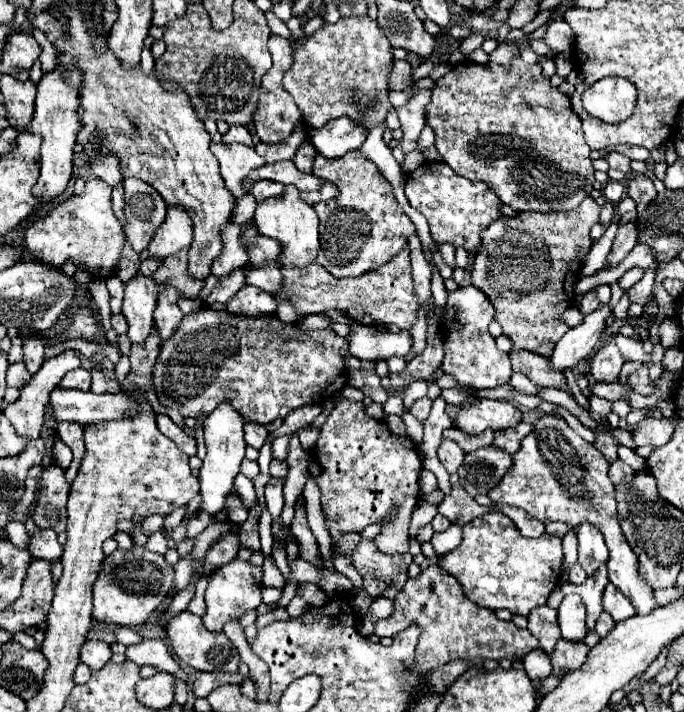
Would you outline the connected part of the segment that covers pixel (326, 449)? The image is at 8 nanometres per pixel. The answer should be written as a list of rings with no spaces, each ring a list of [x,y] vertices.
[[[341,400],[323,424],[311,456],[321,468],[315,482],[321,490],[321,508],[333,540],[349,532],[361,532],[369,524],[383,520],[397,504],[397,518],[375,538],[375,546],[383,554],[409,552],[409,522],[419,500],[419,472],[423,470],[423,462],[417,446],[407,436],[395,436],[385,428],[383,420],[367,416],[361,402]]]

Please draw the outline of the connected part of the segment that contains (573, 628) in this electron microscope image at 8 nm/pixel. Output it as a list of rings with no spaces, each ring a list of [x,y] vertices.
[[[565,596],[559,606],[559,628],[561,636],[569,642],[583,642],[585,628],[585,604],[581,596]]]

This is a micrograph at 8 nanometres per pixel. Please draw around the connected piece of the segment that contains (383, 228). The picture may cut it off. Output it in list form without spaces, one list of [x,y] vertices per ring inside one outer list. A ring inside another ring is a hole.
[[[317,152],[313,162],[313,176],[329,180],[339,188],[335,198],[313,206],[321,222],[321,250],[317,262],[333,276],[357,277],[385,264],[385,260],[391,260],[397,252],[401,252],[401,248],[407,244],[407,238],[415,234],[415,226],[399,208],[391,184],[361,152],[349,152],[335,160],[329,160]]]

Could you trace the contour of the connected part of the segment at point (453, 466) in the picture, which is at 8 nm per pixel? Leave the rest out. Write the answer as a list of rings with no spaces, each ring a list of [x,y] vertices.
[[[441,440],[441,446],[437,448],[437,456],[441,460],[441,464],[447,468],[449,474],[455,474],[457,468],[463,464],[463,456],[465,452],[453,442],[453,440]]]

